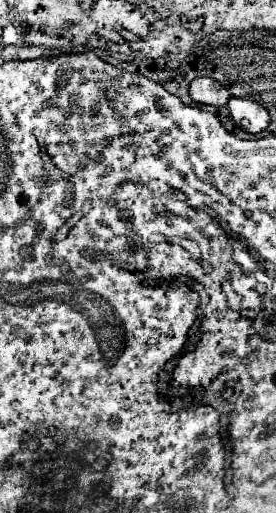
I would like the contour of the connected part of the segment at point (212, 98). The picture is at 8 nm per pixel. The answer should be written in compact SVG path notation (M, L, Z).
M200 77L200 79L194 79L190 83L190 97L196 103L224 107L228 103L228 99L230 99L230 93L218 81L208 79L208 77Z

